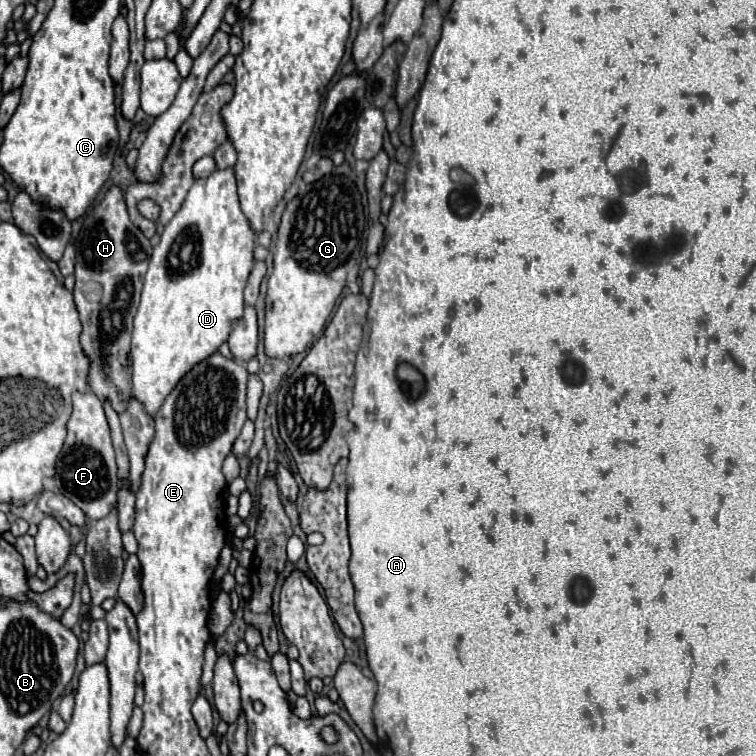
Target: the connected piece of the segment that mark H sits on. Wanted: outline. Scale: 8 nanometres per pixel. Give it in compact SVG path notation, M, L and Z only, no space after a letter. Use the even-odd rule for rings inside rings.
M112 185L98 207L90 207L84 215L80 241L76 243L74 301L84 327L80 343L84 353L90 357L90 389L100 399L110 399L118 413L126 409L132 395L128 367L132 319L140 303L150 253L150 241L128 217L122 189Z

